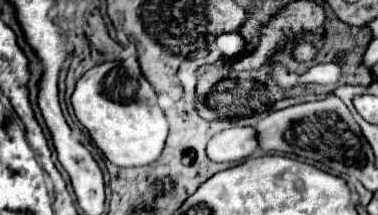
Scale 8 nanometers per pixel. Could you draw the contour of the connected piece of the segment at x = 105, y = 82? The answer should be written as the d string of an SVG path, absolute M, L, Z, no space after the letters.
M115 60L87 70L77 80L71 104L77 120L89 130L93 142L111 164L145 166L161 156L169 124L163 110L157 106L157 94L135 62Z

